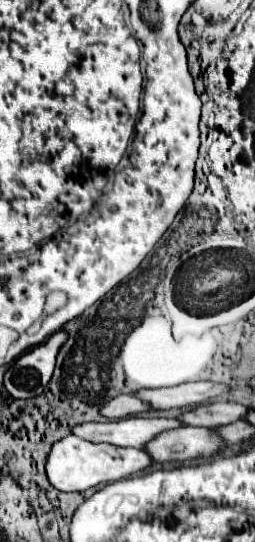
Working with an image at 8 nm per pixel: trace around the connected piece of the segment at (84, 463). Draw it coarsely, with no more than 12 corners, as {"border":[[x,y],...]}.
{"border":[[68,435],[46,473],[60,491],[86,491],[144,471],[144,449]]}

